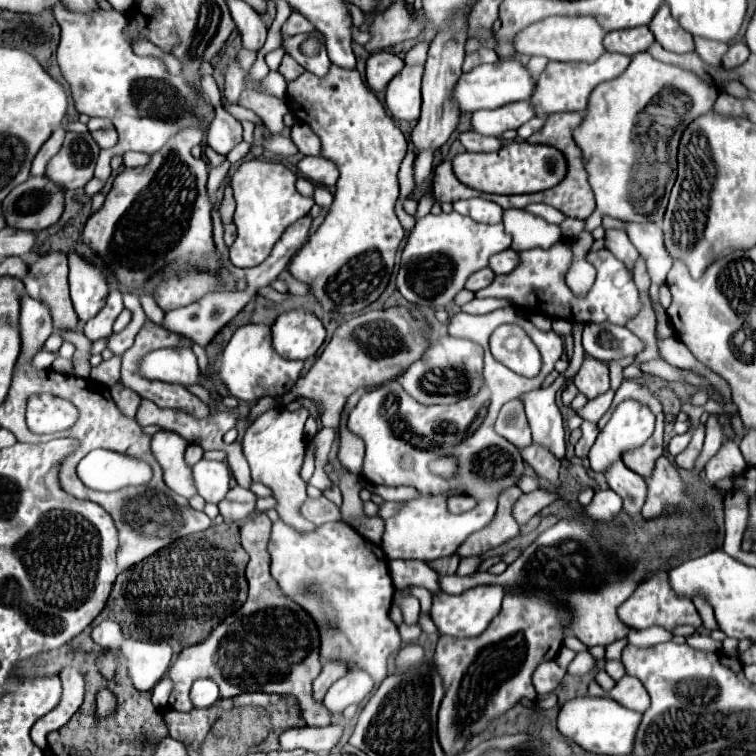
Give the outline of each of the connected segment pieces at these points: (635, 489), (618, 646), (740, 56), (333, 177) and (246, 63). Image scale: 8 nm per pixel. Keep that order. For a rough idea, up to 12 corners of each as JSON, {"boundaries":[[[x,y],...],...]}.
{"boundaries":[[[623,461],[605,469],[607,485],[623,497],[627,515],[641,511],[647,485]],[[615,641],[605,647],[607,661],[619,661],[627,641]],[[743,41],[729,45],[723,67],[733,69],[749,59],[749,49]],[[303,157],[297,167],[315,185],[331,187],[337,167],[325,157]],[[243,48],[237,54],[237,61],[243,69],[252,67],[257,52]]]}

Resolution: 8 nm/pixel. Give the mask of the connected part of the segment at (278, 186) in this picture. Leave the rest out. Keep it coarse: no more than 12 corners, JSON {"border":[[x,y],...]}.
{"border":[[247,159],[233,173],[235,267],[269,257],[315,205],[285,165]]}

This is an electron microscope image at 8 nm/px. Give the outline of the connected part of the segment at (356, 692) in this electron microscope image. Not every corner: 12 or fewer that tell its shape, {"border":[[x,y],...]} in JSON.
{"border":[[353,669],[329,687],[323,701],[331,713],[361,703],[375,683]]}

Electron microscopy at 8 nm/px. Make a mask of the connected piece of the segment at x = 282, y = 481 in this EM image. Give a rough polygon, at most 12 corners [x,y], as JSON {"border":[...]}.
{"border":[[307,409],[265,411],[241,443],[251,479],[303,533]]}

